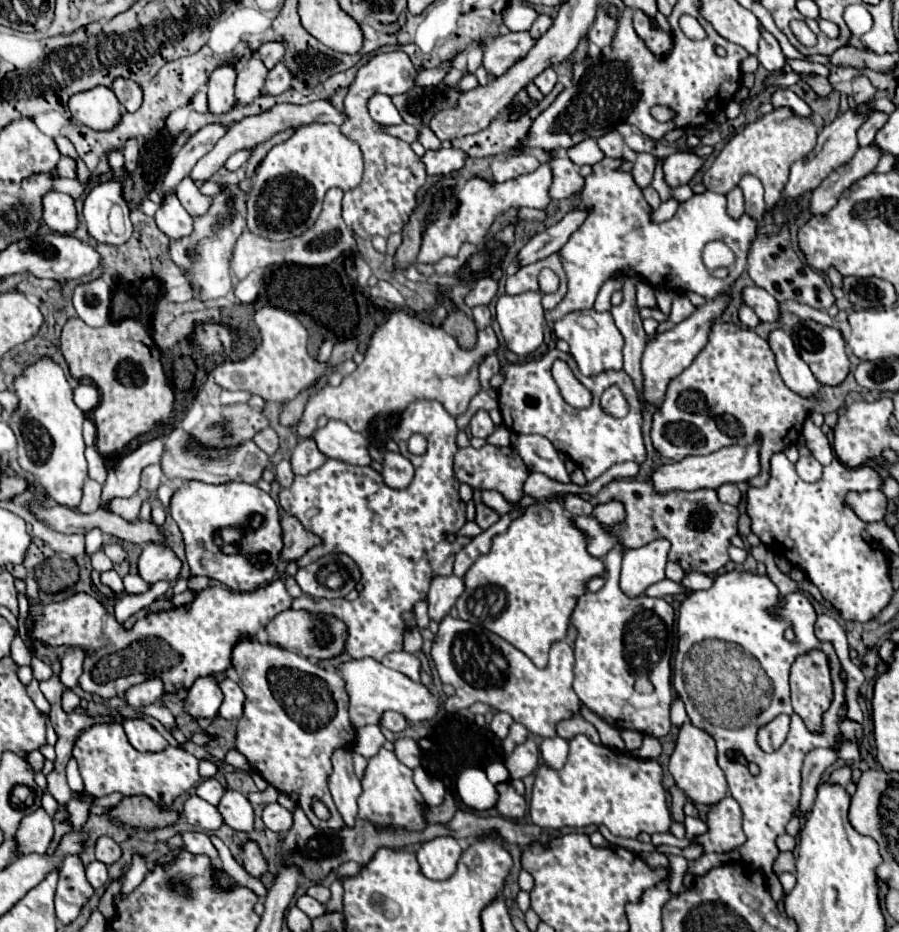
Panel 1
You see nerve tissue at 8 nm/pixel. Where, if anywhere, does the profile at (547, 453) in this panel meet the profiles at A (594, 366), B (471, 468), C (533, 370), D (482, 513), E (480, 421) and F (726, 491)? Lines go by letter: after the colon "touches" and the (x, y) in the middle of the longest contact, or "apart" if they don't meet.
A: apart
B: touches (520, 457)
C: touches (545, 438)
D: apart
E: apart
F: apart

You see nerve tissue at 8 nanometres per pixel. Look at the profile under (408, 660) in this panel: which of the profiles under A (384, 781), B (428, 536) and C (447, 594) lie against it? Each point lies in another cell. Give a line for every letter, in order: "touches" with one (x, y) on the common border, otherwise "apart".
A: apart
B: touches (391, 652)
C: apart

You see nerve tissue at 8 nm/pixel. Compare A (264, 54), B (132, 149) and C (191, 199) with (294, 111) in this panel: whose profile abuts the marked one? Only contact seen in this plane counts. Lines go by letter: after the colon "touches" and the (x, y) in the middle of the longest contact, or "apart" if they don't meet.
A: apart
B: apart
C: touches (192, 180)

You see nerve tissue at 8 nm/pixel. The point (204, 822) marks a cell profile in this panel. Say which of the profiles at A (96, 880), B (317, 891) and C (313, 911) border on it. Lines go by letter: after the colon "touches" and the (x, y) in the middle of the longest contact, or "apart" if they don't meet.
A: apart
B: apart
C: apart

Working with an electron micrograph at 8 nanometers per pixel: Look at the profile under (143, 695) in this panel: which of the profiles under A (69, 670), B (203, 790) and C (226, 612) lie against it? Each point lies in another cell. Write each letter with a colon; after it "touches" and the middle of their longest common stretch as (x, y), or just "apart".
A: apart
B: apart
C: touches (145, 680)

